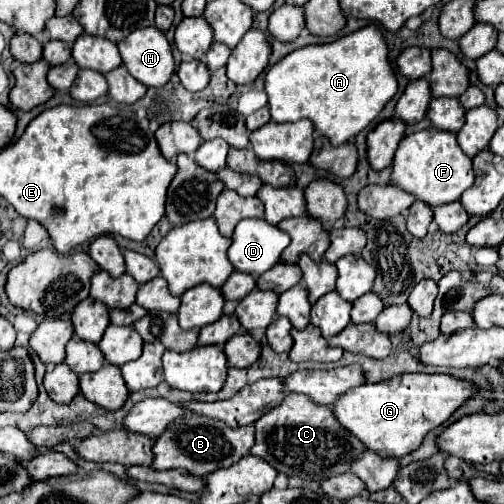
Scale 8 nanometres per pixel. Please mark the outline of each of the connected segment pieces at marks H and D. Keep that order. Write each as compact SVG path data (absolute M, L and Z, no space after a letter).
M157 27L133 31L121 43L119 53L127 71L147 87L161 87L171 79L175 69L171 47Z
M243 219L233 231L227 259L235 271L259 277L279 261L287 245L289 235L269 225L265 219Z

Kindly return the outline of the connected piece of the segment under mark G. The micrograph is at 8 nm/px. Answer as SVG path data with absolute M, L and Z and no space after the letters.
M405 373L381 383L359 385L335 401L339 423L381 457L403 457L421 447L425 435L443 425L463 403L479 393L473 381L445 373Z

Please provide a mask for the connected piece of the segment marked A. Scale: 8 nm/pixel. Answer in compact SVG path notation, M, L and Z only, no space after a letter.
M367 25L355 33L349 33L333 43L301 47L281 61L277 61L265 75L265 93L269 97L271 119L277 123L309 119L319 135L327 137L333 145L351 141L359 131L363 131L385 103L397 93L397 79L387 61L387 43L379 27Z

